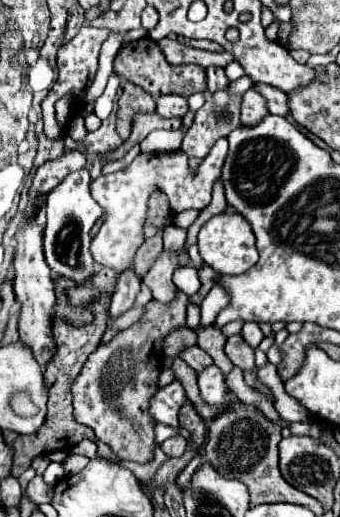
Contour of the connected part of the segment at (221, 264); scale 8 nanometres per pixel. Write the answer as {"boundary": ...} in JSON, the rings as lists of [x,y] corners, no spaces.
{"boundary":[[[221,212],[213,216],[209,222],[203,224],[199,230],[199,254],[203,260],[219,274],[243,274],[247,272],[259,258],[257,246],[255,246],[255,234],[251,232],[251,226],[243,216],[235,212]]]}

